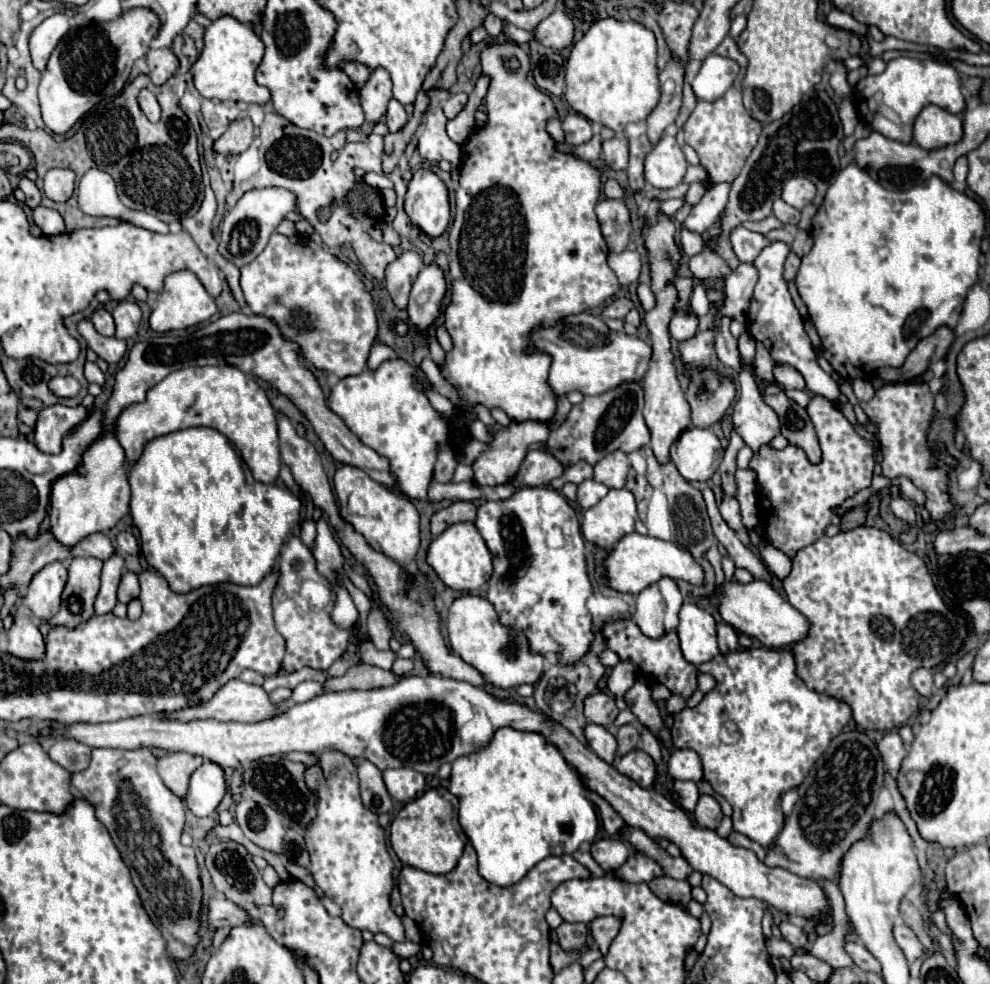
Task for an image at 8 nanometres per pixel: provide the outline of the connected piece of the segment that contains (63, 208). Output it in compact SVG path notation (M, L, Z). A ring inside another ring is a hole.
M42 194L42 206L56 208L64 216L68 232L74 232L78 228L100 228L100 226L116 226L118 224L118 220L114 220L114 218L94 218L94 216L80 212L80 208L76 204L76 194L72 194L72 198L64 204L56 204Z

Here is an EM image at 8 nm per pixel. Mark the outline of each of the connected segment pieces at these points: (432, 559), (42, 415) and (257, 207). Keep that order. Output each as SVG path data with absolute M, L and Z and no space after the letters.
M472 522L452 524L438 538L434 538L428 548L426 562L432 566L438 578L452 590L470 592L482 588L488 582L488 576L492 576L492 556Z
M62 404L48 406L38 412L38 422L34 428L34 442L42 452L56 454L60 452L60 440L66 432L76 428L82 420L86 420L88 412L84 406L68 408Z
M262 188L262 190L248 190L238 202L236 206L232 206L220 226L220 246L218 252L230 260L232 264L236 264L238 268L242 268L244 264L250 264L268 244L270 234L276 230L276 226L288 216L288 212L296 212L298 204L296 204L296 196L294 192L286 190L286 188Z

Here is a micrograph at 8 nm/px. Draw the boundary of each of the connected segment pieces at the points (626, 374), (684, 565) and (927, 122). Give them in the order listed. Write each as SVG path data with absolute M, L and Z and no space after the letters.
M590 312L566 316L554 328L538 328L530 336L530 344L552 356L550 386L556 396L568 394L570 390L598 396L624 382L642 382L652 358L652 346L648 342L638 336L610 330L604 320Z
M638 532L624 536L616 546L612 546L612 552L606 558L604 566L610 586L618 592L628 592L628 594L640 594L644 588L648 588L650 584L658 582L664 576L672 580L684 580L694 586L700 586L704 582L704 568L692 558L688 550L682 550L666 540L642 536Z
M928 106L916 118L914 128L914 142L926 150L946 148L950 144L960 142L964 136L962 118L950 114L944 108Z

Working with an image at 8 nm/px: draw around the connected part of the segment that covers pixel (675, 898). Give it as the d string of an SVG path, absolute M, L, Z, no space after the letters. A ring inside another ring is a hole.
M660 876L650 882L650 888L664 902L676 902L676 904L682 902L682 906L686 906L688 900L692 900L690 884L686 880L674 880L670 876Z

